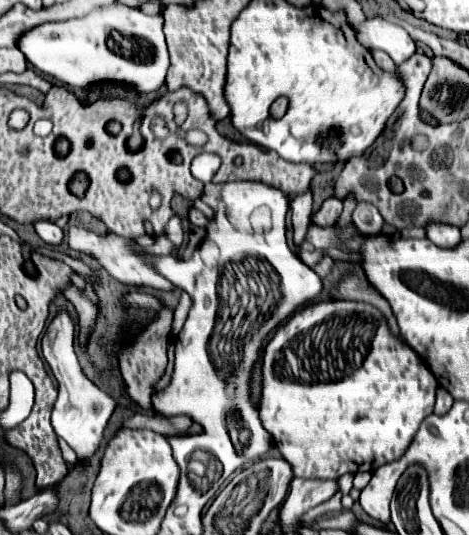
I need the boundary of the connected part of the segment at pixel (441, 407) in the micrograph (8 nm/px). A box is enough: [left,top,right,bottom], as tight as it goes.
[433,387,453,415]

